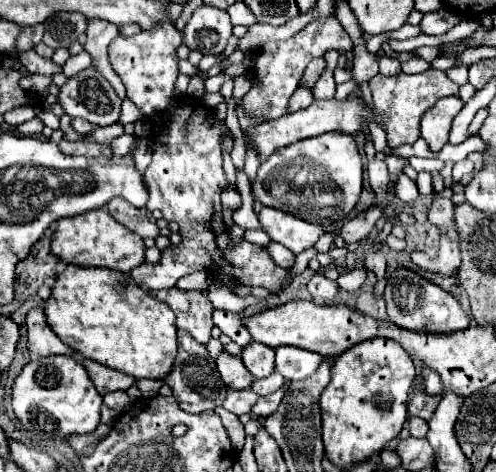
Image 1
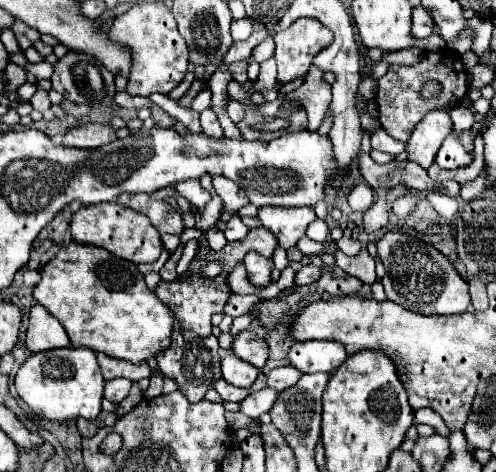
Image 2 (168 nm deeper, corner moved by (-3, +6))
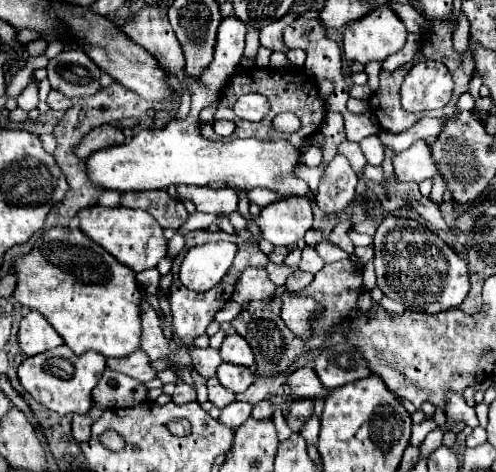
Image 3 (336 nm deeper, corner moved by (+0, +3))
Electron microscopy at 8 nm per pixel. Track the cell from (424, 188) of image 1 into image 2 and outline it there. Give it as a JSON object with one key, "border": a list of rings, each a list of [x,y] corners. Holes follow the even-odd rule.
{"border":[[[447,110],[429,112],[413,130],[411,138],[405,142],[407,160],[429,168],[441,148],[445,136],[451,132],[451,118]]]}

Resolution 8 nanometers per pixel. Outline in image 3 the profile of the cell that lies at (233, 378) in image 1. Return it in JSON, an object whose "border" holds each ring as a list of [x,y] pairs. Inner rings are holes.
{"border":[[[222,363],[218,367],[216,377],[226,389],[230,389],[234,393],[244,393],[254,381],[254,373],[248,367],[240,367],[240,365],[232,365],[232,363]]]}

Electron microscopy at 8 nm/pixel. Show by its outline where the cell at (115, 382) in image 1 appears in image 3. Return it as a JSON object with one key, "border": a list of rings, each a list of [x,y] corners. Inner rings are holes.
{"border":[[[142,349],[128,355],[128,359],[106,359],[106,367],[118,373],[124,373],[140,383],[146,383],[156,377],[156,371],[150,367],[150,359],[144,355]]]}

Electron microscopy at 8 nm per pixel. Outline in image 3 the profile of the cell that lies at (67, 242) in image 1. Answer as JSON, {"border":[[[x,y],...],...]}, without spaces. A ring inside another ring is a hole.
{"border":[[[92,205],[78,215],[80,219],[80,231],[88,235],[92,241],[96,241],[100,247],[104,247],[112,257],[116,257],[120,263],[130,267],[132,271],[140,273],[146,269],[156,267],[156,263],[166,255],[166,239],[162,227],[140,209],[126,209],[126,207],[104,207],[104,205]]]}

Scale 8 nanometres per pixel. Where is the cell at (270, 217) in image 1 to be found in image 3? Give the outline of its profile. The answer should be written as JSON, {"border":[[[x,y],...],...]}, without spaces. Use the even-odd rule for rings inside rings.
{"border":[[[280,199],[274,201],[254,217],[254,223],[262,229],[262,235],[272,245],[294,245],[312,229],[312,199]]]}

